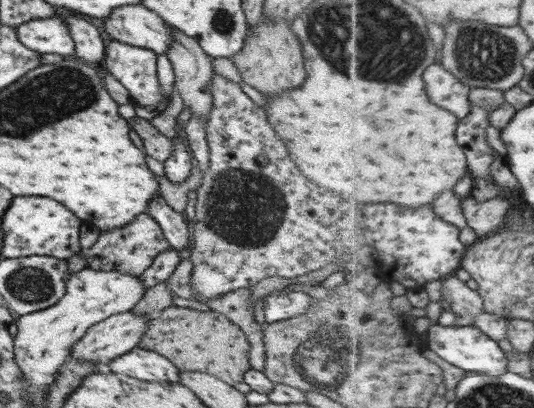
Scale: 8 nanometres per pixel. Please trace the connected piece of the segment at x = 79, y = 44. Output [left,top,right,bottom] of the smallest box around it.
[63,16,107,63]

